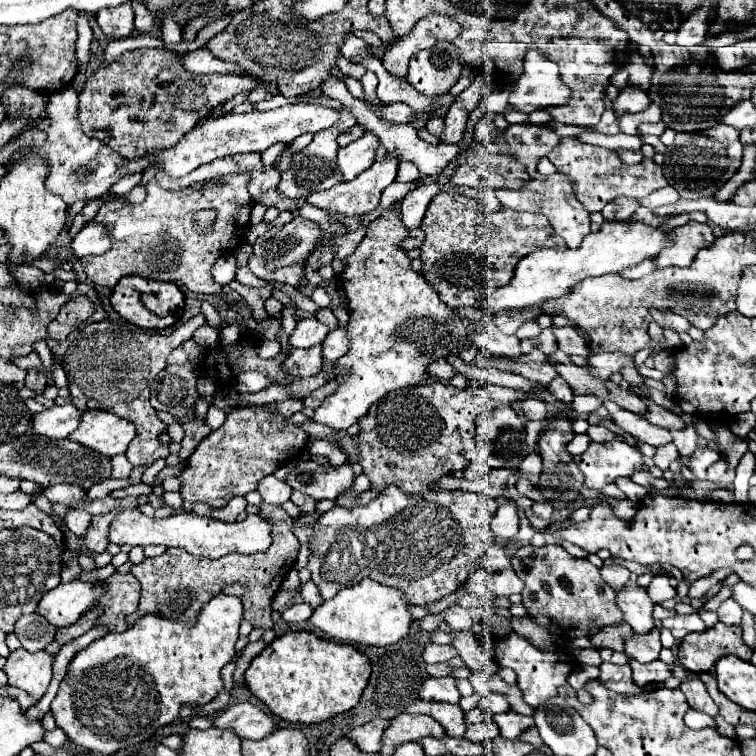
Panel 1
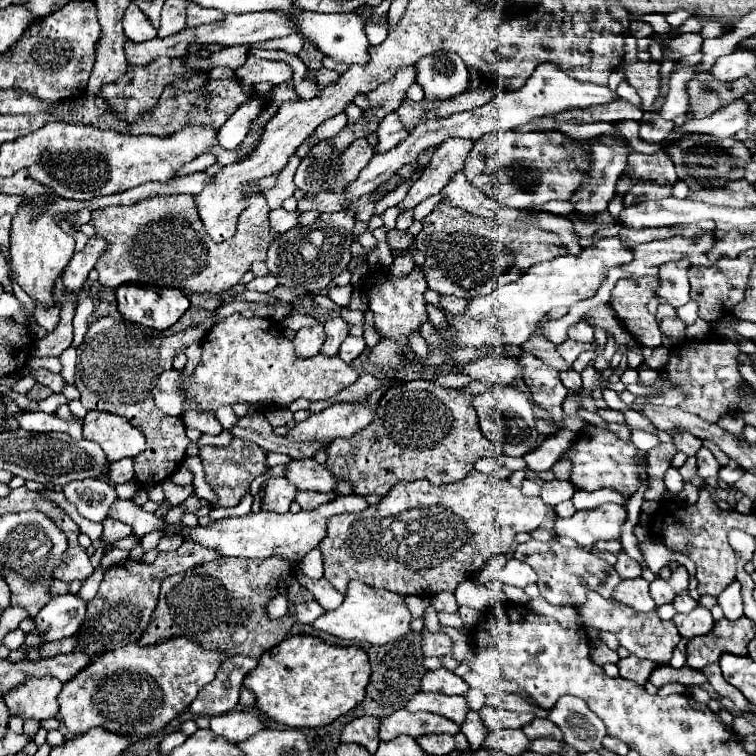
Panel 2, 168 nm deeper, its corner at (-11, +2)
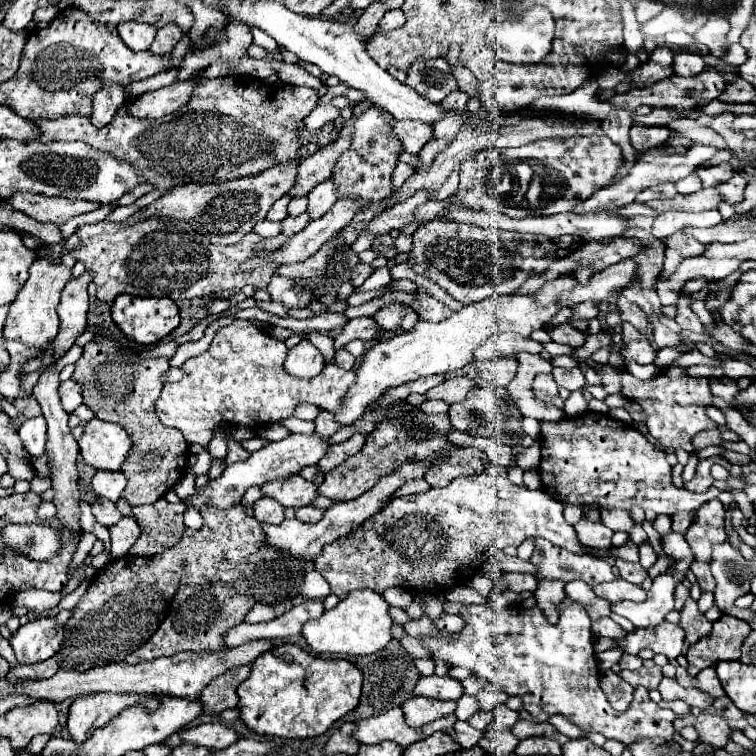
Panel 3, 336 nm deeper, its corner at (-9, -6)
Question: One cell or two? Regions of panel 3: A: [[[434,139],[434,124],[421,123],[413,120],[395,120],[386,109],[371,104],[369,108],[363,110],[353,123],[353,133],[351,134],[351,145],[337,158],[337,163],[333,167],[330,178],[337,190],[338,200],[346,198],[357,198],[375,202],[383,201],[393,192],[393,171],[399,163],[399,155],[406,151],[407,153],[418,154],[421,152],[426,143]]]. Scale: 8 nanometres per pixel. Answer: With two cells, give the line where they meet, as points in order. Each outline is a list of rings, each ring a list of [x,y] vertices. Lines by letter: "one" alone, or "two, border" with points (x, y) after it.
A: two, border (396, 120), (392, 125), (392, 131), (404, 150)

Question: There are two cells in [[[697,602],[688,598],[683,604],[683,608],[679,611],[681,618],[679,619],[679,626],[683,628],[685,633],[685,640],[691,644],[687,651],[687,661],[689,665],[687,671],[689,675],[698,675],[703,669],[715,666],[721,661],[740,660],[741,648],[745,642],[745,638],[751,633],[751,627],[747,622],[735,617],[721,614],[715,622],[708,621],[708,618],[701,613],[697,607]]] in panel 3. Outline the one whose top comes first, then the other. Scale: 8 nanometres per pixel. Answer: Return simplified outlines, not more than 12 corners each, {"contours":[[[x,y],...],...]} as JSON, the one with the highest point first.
{"contours":[[[688,598],[678,625],[695,644],[711,633],[712,622]],[[721,614],[709,636],[689,646],[689,675],[740,660],[751,633],[744,620]]]}

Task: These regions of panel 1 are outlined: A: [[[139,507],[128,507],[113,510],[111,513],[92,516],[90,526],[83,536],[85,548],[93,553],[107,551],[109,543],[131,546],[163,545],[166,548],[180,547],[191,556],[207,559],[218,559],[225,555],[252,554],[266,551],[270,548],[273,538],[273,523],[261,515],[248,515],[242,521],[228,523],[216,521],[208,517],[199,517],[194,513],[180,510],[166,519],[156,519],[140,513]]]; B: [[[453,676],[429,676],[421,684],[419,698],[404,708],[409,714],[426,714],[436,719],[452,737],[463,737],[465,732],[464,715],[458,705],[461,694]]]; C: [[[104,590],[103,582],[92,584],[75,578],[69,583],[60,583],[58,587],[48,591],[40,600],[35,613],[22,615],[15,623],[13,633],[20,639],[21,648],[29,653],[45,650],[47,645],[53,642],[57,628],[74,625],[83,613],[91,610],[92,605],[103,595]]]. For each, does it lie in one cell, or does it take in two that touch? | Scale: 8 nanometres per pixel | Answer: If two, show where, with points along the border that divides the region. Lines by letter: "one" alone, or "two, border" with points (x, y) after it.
A: two, border (117, 511), (108, 526), (108, 539), (110, 542)
B: two, border (419, 698), (438, 700), (457, 704)
C: two, border (35, 613), (45, 618), (56, 628)

